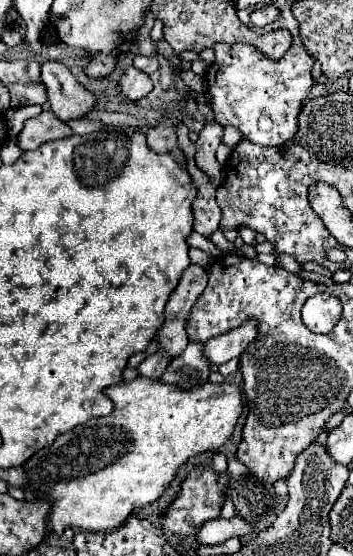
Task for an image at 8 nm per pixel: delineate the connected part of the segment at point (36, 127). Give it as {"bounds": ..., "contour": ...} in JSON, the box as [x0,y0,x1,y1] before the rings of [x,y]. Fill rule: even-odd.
{"bounds":[17,110,71,150],"contour":[[[45,110],[41,116],[25,120],[25,126],[17,136],[17,146],[21,150],[35,150],[43,142],[65,138],[65,136],[71,136],[71,128],[59,122],[51,110]]]}

